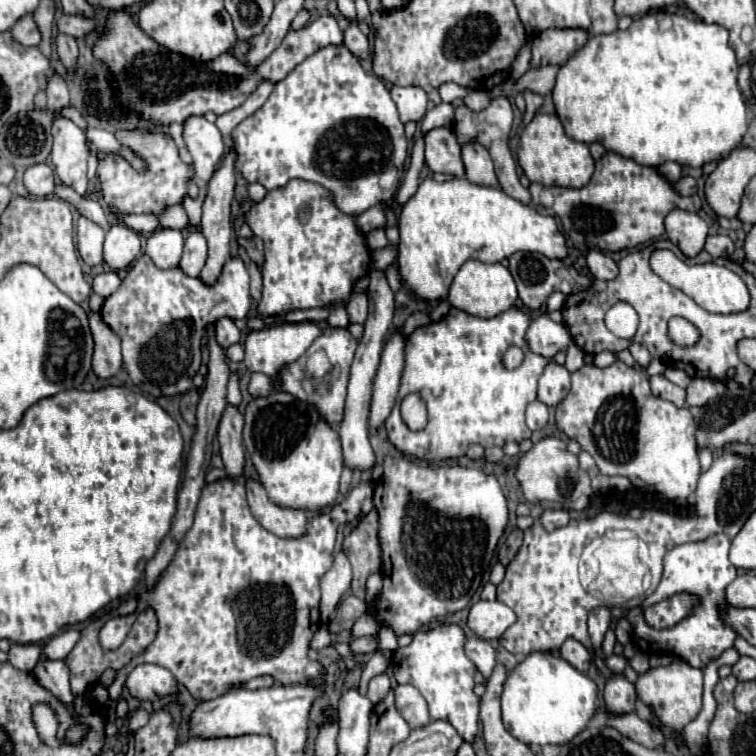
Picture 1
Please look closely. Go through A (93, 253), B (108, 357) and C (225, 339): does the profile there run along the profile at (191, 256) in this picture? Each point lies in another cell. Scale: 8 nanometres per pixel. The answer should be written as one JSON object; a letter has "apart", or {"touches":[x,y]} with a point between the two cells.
{"A":"apart","B":"apart","C":"apart"}

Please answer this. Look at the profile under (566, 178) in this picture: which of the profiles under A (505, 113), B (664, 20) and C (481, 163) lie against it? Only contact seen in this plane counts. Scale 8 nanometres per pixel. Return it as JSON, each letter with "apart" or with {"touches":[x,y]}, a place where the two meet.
{"A":{"touches":[515,156]},"B":{"touches":[566,133]},"C":"apart"}

